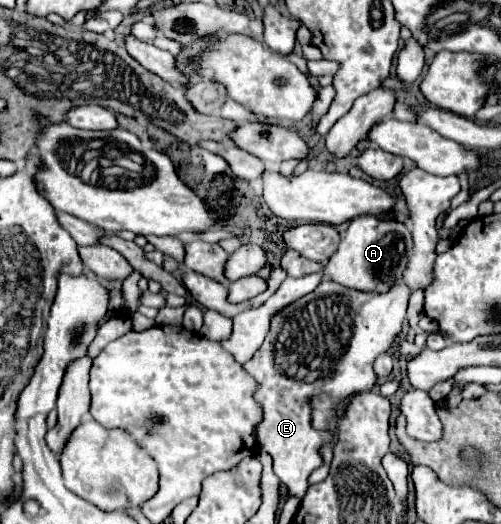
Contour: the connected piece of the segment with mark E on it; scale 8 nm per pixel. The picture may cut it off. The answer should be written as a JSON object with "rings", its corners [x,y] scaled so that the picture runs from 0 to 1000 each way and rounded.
{"rings":[[[645,534],[617,565],[605,565],[601,573],[585,576],[545,607],[541,630],[525,660],[497,691],[485,695],[489,710],[497,710],[513,725],[509,763],[521,771],[525,782],[525,802],[513,813],[517,855],[541,866],[545,897],[561,924],[573,931],[577,950],[593,950],[597,958],[609,950],[609,939],[617,935],[621,901],[645,885],[633,859],[645,844],[665,836],[665,828],[657,824],[637,824],[621,817],[621,760],[637,748],[657,748],[665,763],[677,767],[701,752],[745,740],[752,725],[745,710],[745,691],[784,656],[784,645],[800,634],[816,565],[820,557],[816,550],[808,550],[804,534],[784,542],[780,557],[713,557],[709,550],[665,542],[665,534]]]}

